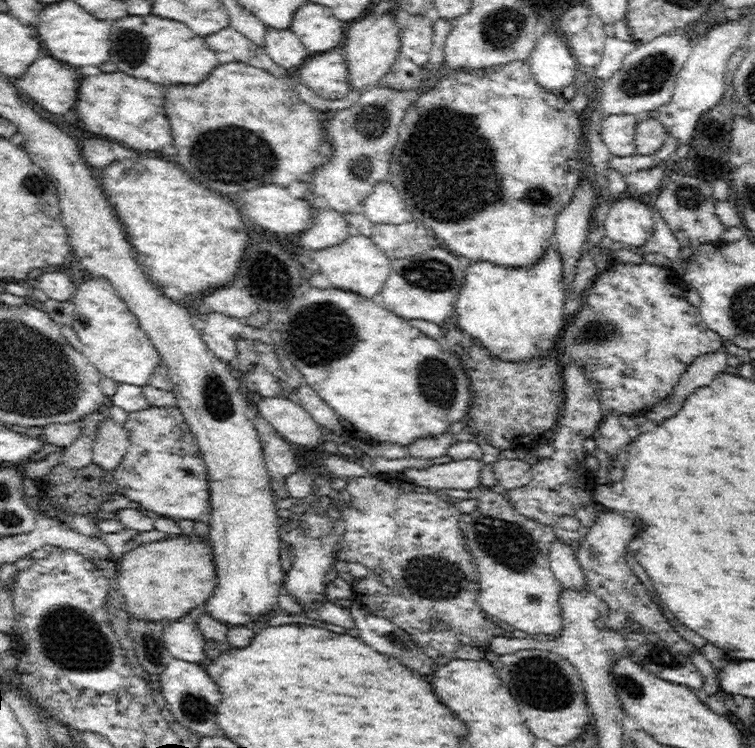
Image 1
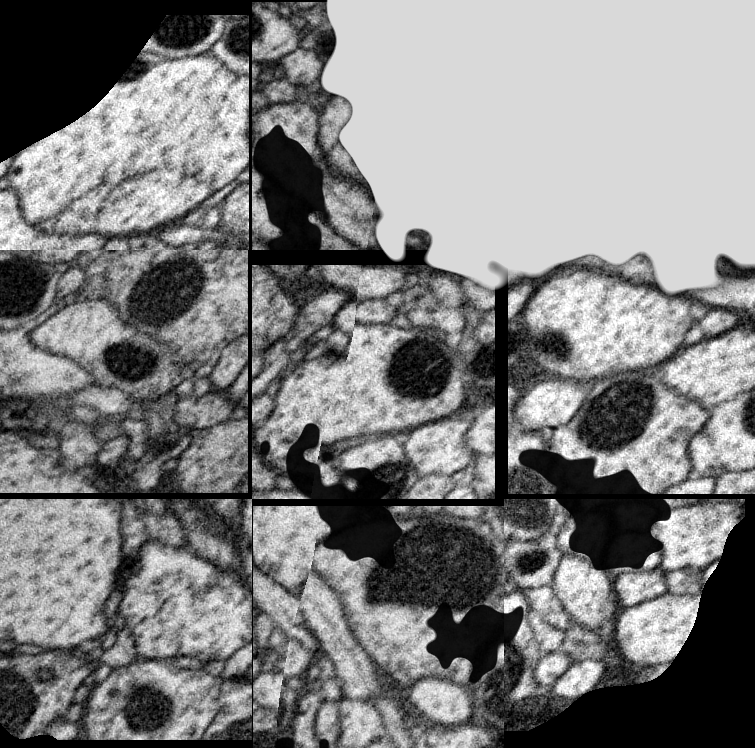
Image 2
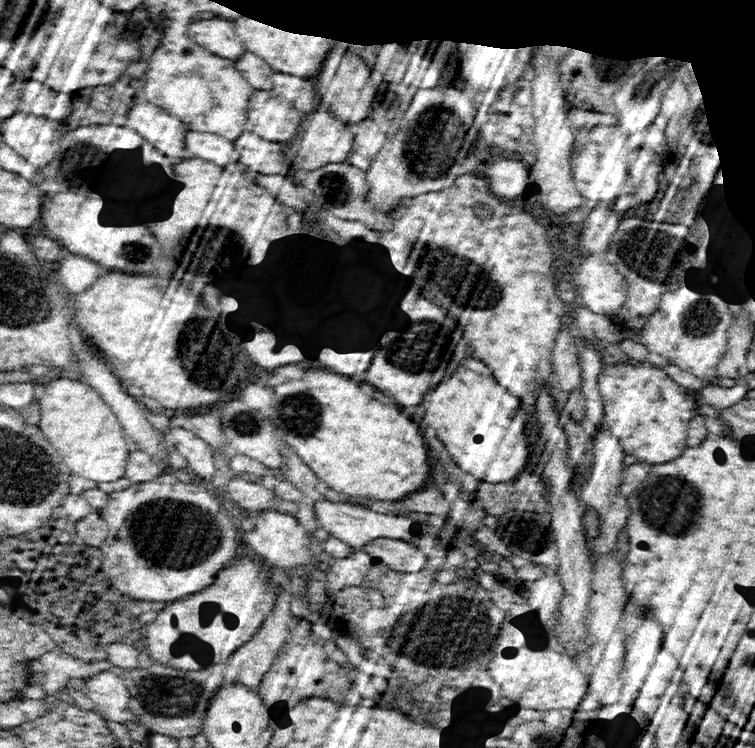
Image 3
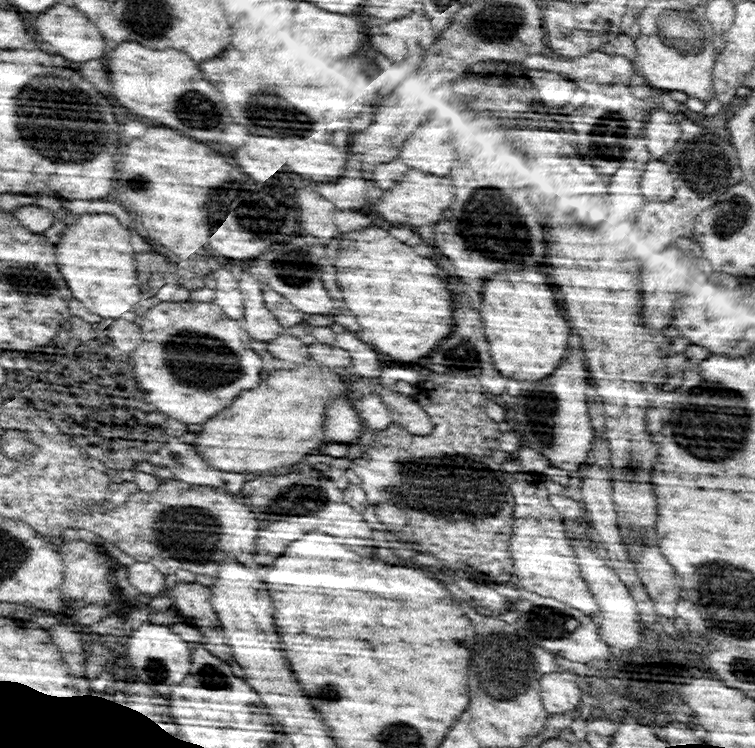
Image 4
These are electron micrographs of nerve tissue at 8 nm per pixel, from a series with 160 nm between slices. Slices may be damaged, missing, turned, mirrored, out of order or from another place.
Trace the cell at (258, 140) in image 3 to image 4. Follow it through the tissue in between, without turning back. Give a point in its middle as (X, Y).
(333, 35)

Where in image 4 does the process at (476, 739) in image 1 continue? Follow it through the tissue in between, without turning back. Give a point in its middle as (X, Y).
(507, 712)

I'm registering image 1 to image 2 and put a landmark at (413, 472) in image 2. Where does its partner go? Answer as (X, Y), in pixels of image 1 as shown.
(399, 263)

